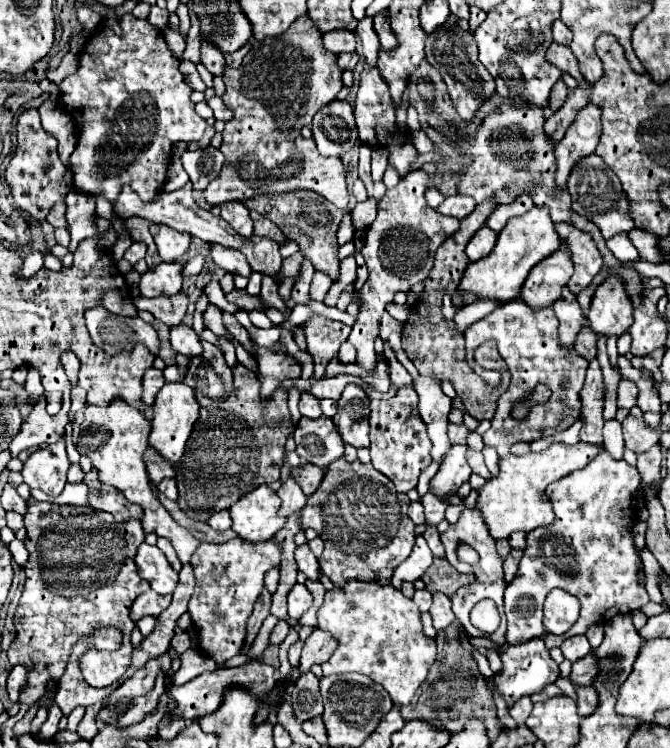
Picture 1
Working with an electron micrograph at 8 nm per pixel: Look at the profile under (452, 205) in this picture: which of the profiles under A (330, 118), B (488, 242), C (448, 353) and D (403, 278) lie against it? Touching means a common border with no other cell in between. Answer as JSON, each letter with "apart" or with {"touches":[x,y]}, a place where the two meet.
{"A":"apart","B":"apart","C":{"touches":[469,214]},"D":{"touches":[446,215]}}

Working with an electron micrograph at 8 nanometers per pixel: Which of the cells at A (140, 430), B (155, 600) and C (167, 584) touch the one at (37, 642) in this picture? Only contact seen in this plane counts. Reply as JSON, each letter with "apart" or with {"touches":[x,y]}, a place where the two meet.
{"A":{"touches":[143,528]},"B":{"touches":[132,603]},"C":{"touches":[137,568]}}

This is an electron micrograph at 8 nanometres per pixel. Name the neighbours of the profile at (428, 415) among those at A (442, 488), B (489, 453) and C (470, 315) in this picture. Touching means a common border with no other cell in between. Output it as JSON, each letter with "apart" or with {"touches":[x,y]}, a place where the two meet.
{"A":{"touches":[445,453]},"B":"apart","C":"apart"}

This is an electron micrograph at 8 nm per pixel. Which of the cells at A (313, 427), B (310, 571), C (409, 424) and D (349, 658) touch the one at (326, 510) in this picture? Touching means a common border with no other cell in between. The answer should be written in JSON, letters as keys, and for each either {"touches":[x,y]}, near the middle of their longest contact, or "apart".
{"A":{"touches":[333,462]},"B":{"touches":[319,564]},"C":{"touches":[388,478]},"D":{"touches":[362,580]}}

